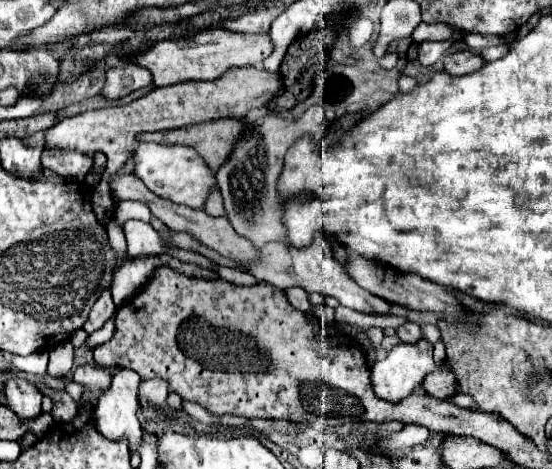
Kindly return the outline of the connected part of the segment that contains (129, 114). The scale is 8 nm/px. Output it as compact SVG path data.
M237 67L229 69L215 81L183 81L169 87L157 87L145 97L125 105L125 107L107 107L99 111L87 111L83 115L69 117L51 129L45 131L47 145L45 149L77 149L83 153L103 153L109 159L109 175L115 175L125 161L133 155L139 133L169 131L179 127L189 127L205 121L217 121L227 117L245 117L251 109L265 107L273 95L283 89L279 73L269 73L255 67Z

